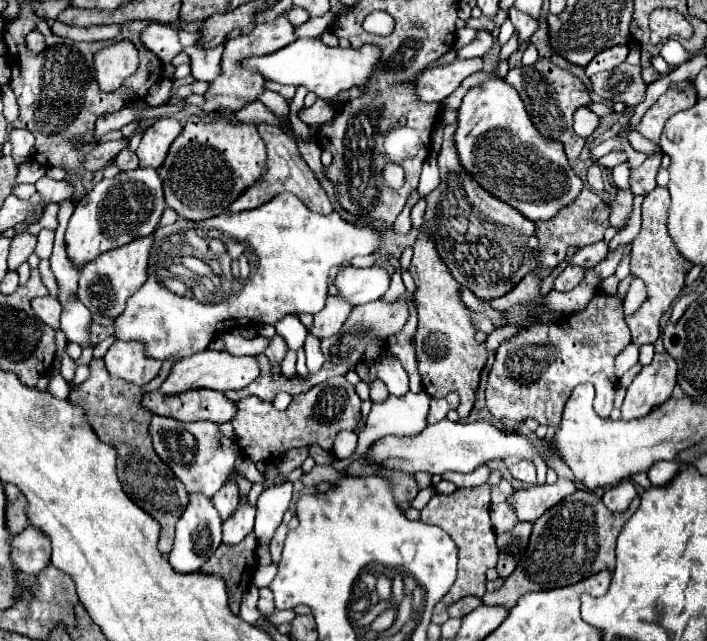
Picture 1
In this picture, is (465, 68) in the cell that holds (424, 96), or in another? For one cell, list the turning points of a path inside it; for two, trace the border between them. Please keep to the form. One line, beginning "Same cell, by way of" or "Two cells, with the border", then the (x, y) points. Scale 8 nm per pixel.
Same cell, by way of (437, 97)

